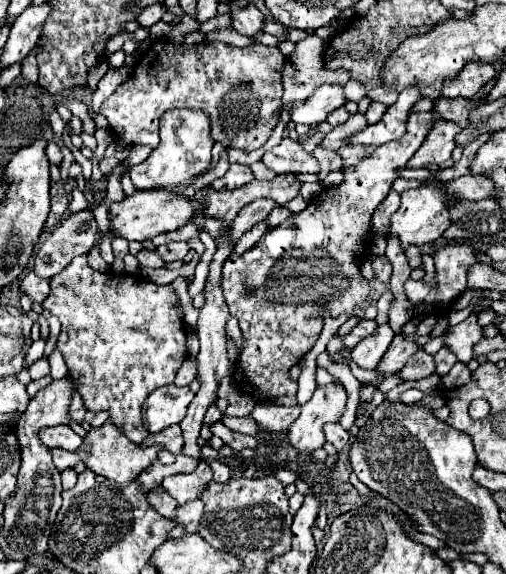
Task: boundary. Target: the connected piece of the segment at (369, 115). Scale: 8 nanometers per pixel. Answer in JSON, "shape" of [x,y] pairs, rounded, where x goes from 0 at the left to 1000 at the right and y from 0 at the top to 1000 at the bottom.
{"shape":[[[731,178],[727,192],[723,192],[723,209],[727,209],[727,216],[743,216],[743,213],[755,206],[759,192],[763,192],[763,185],[759,185],[755,178]]]}

